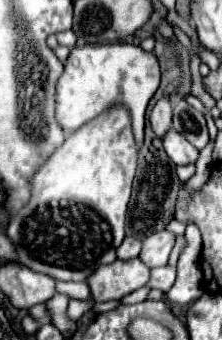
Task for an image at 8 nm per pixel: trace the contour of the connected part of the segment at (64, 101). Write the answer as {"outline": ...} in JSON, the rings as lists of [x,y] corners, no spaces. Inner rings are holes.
{"outline":[[[107,43],[107,45],[75,45],[69,53],[69,59],[65,63],[65,71],[59,77],[57,83],[57,121],[63,129],[75,131],[77,127],[85,125],[87,121],[95,119],[101,111],[123,103],[131,111],[133,119],[133,133],[137,145],[143,145],[143,119],[145,119],[145,109],[149,105],[149,99],[155,95],[159,87],[159,63],[153,53],[143,51],[139,45],[129,45],[129,43]]]}

